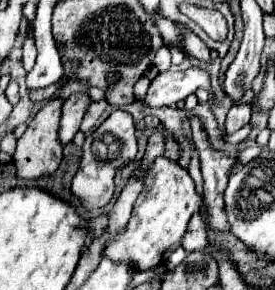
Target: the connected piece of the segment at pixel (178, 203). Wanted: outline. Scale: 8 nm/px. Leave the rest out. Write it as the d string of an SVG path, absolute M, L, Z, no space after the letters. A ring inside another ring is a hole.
M158 157L148 171L144 191L136 199L126 231L114 237L110 245L106 245L104 257L112 261L128 261L128 263L134 261L132 267L136 267L138 271L164 263L166 257L182 245L182 237L186 233L188 221L200 207L202 207L202 197L196 191L196 185L188 175L188 169L184 169L176 161Z

